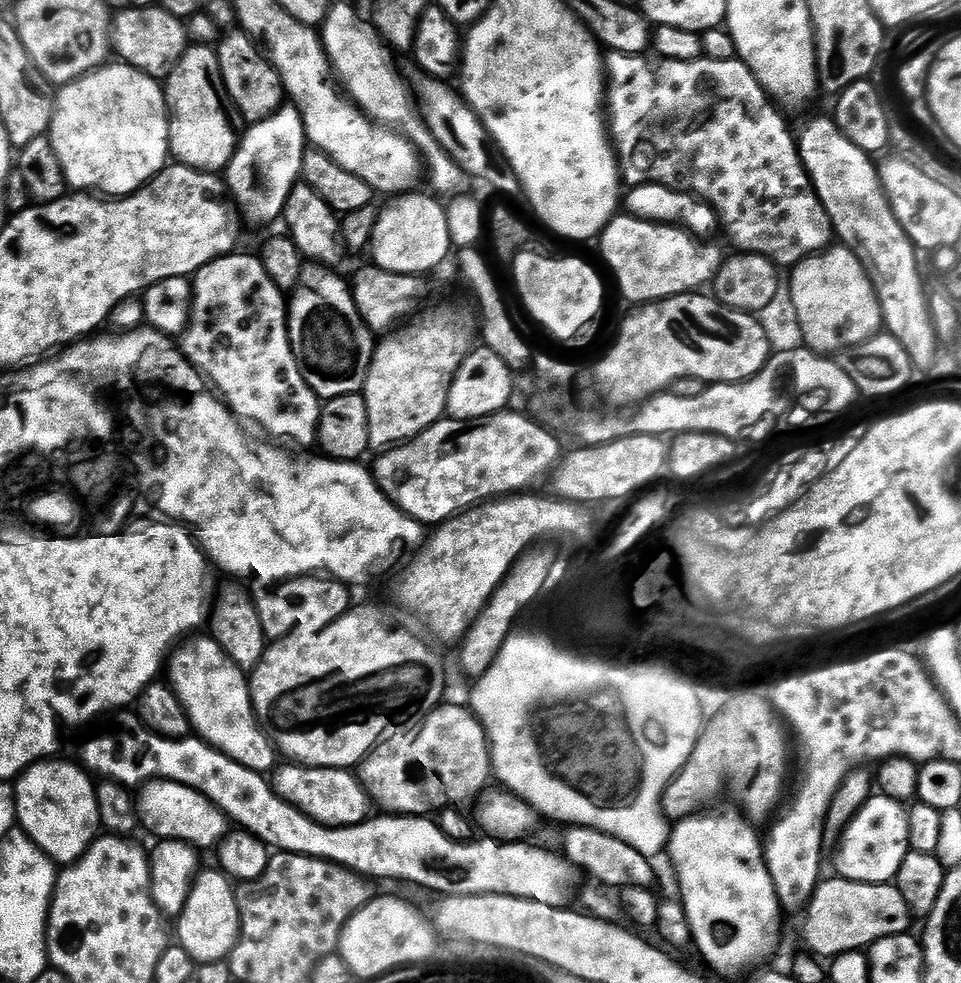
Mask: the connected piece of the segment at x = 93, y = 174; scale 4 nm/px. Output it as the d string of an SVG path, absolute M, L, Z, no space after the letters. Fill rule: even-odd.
M123 62L112 63L105 63L85 76L71 80L57 91L60 93L55 93L50 139L58 162L62 162L65 181L76 187L73 189L119 198L137 192L169 163L168 112L157 77L148 76Z

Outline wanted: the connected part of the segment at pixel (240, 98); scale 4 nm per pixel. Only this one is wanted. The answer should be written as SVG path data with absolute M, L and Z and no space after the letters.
M237 33L219 41L216 48L217 71L229 103L234 104L246 123L253 124L266 119L279 109L282 102L282 85L271 63L265 59L263 61L256 54L256 48L250 42L251 37Z

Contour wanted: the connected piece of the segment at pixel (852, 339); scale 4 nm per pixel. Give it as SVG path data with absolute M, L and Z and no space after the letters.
M829 246L813 255L807 256L791 269L792 281L787 281L786 296L792 299L792 312L796 315L796 324L800 327L800 336L812 351L821 354L836 354L841 350L855 348L871 336L881 331L884 319L880 313L880 303L872 280L864 269L864 264L857 259L850 248Z

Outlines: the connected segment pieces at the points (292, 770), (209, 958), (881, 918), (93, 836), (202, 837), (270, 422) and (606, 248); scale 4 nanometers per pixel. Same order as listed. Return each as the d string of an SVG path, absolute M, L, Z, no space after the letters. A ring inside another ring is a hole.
M295 762L289 763L287 766L289 768L277 767L270 783L282 799L306 813L314 822L325 824L327 828L353 828L355 824L362 824L369 819L369 795L360 780L351 771L343 768L310 768Z
M201 871L196 878L191 895L183 912L178 917L180 923L179 947L191 954L197 965L219 964L227 961L240 943L240 907L236 901L237 893L232 892L233 881L223 871Z
M821 879L806 905L808 921L804 924L804 936L818 955L835 958L844 952L865 949L887 936L903 936L909 931L908 923L914 916L895 883L863 884L835 879Z
M49 758L27 768L15 781L15 819L28 836L60 866L81 860L101 835L102 811L97 785L79 763Z
M159 778L143 785L138 796L138 814L144 819L144 824L160 836L161 841L183 840L185 844L191 844L197 850L203 848L215 849L224 839L230 828L230 821L217 804L212 804L198 790L194 790L185 784L179 784L173 780L161 780Z
M236 255L219 256L194 273L191 281L192 314L182 333L184 356L198 371L205 372L216 383L215 391L241 421L253 420L272 436L281 436L296 444L313 445L321 401L302 378L302 370L292 353L288 341L285 293L267 273L261 259L255 255Z
M617 214L608 221L598 236L598 245L600 244L600 252L626 299L636 300L632 302L665 300L671 296L681 296L683 292L703 289L703 284L705 287L711 281L722 263L722 255L718 249L711 248L708 244L695 244L684 232L687 231L678 226L656 224L653 220L639 220L637 216L627 214Z

